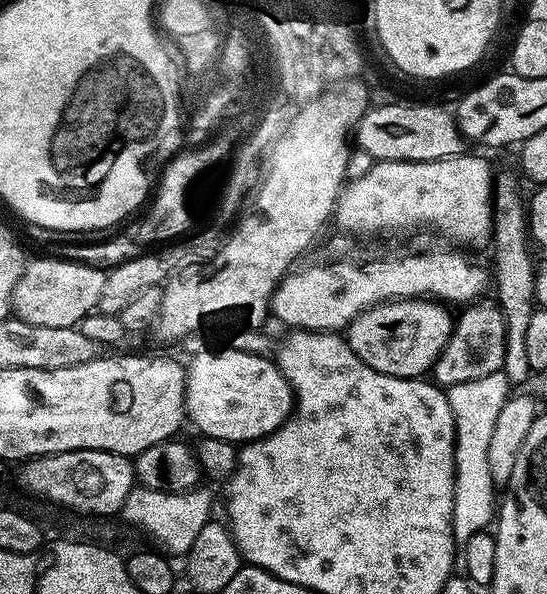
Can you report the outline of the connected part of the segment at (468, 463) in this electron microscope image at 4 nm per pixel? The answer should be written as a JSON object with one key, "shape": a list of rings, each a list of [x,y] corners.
{"shape":[[[504,372],[476,378],[476,382],[460,382],[445,389],[448,406],[454,419],[454,505],[452,526],[454,539],[459,545],[468,542],[472,534],[487,531],[496,520],[496,487],[489,473],[488,446],[496,418],[512,396],[512,385]]]}

